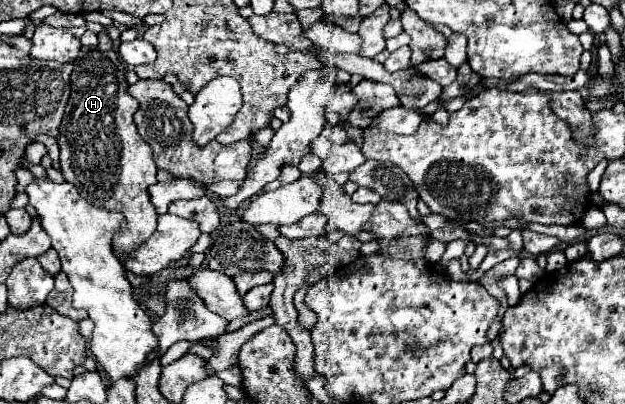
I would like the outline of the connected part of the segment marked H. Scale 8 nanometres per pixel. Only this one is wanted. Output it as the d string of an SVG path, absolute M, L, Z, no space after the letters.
M106 30L98 34L100 44L96 48L82 48L82 56L76 58L74 70L72 70L72 94L60 124L58 144L60 144L60 166L66 182L72 182L80 194L98 208L116 210L122 212L126 223L120 232L114 234L113 247L118 255L122 255L121 261L126 259L124 254L135 250L143 242L146 242L158 224L156 208L152 206L148 198L148 186L156 184L156 164L152 160L150 146L140 138L136 124L134 124L134 112L138 110L136 98L128 94L128 82L124 78L126 64L118 56L114 42L108 38Z

